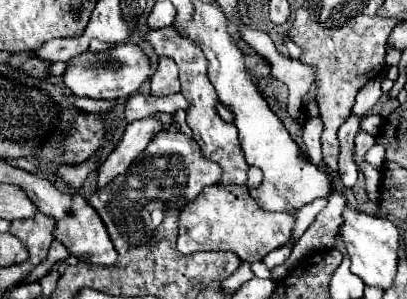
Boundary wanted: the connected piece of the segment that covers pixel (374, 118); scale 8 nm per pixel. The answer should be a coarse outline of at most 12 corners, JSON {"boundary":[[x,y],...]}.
{"boundary":[[379,115],[365,116],[360,130],[377,136],[383,125]]}

